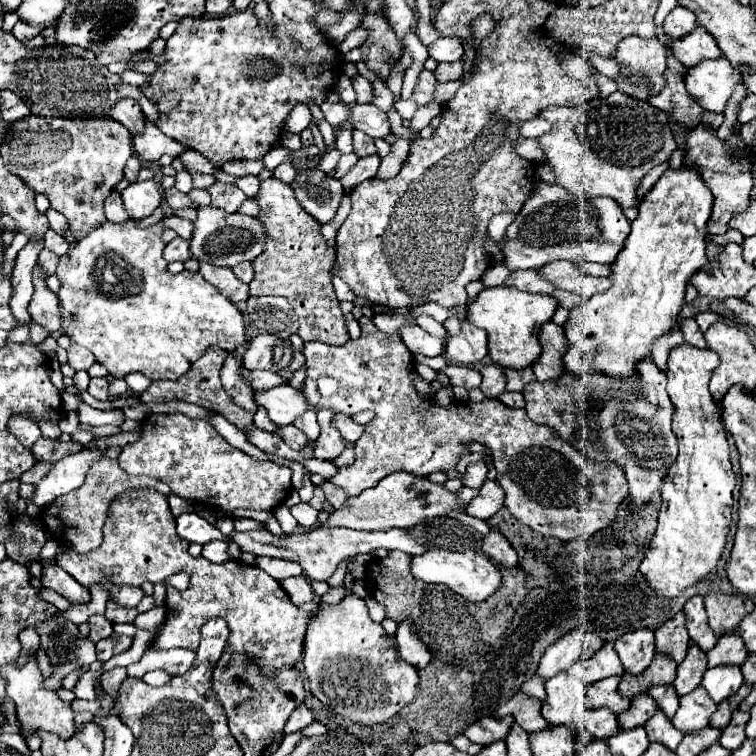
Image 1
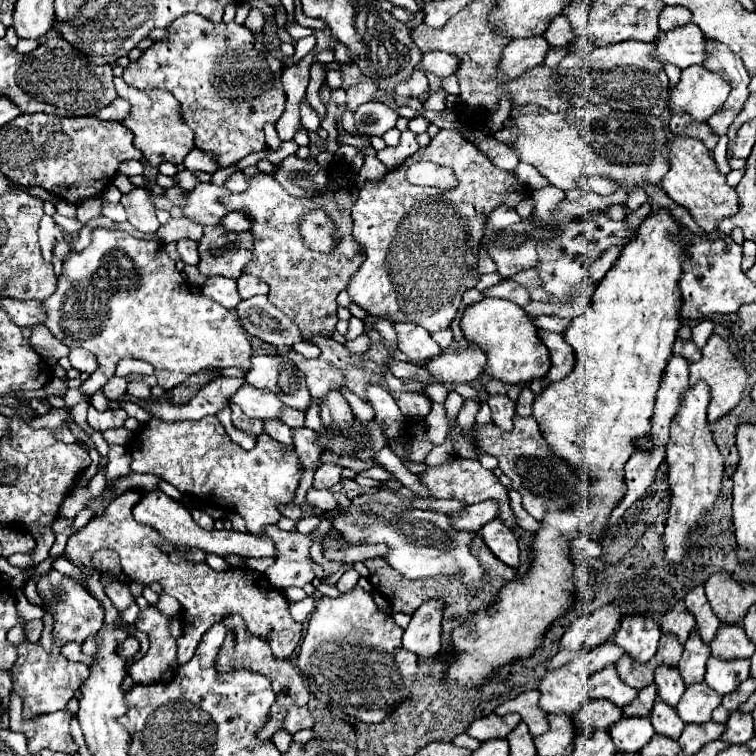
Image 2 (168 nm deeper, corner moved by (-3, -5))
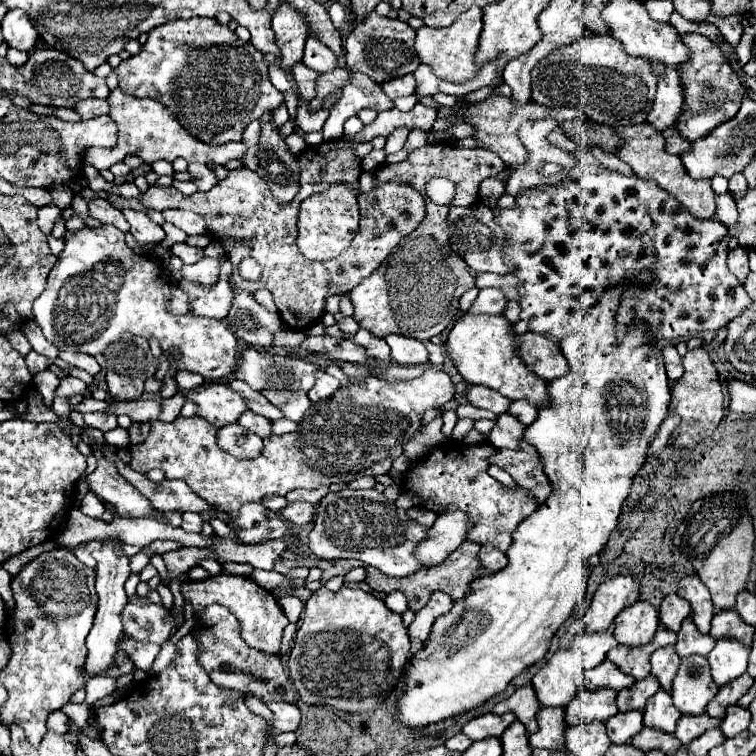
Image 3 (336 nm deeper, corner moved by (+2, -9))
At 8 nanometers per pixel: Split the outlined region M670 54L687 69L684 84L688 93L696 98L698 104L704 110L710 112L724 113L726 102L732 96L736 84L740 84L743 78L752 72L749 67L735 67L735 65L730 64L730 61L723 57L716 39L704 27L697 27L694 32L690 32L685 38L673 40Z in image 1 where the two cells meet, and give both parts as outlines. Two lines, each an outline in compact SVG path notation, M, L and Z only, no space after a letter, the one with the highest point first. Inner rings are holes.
M697 27L685 38L671 42L670 54L681 62L686 69L694 68L704 60L723 58L722 50L716 39L704 27Z
M726 57L704 60L685 71L684 84L698 104L710 112L724 113L725 105L743 78L751 73L749 67L735 67Z

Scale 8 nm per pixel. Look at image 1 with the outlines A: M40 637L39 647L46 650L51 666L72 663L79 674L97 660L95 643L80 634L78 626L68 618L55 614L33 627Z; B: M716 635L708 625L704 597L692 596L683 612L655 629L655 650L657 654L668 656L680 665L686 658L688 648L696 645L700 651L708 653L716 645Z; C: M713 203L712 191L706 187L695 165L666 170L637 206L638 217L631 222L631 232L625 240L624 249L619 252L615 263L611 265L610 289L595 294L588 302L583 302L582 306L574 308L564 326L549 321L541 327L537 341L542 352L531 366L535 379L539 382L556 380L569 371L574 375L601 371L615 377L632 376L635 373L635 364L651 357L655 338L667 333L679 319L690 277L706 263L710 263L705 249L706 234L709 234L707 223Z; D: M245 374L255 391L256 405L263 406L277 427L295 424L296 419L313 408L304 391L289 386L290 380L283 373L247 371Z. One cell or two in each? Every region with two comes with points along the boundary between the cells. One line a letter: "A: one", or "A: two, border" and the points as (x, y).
A: one
B: two, border (683, 612), (684, 625), (691, 644)
C: two, border (563, 326), (568, 343), (562, 358), (565, 372)
D: two, border (288, 385), (286, 383), (275, 385), (255, 392)

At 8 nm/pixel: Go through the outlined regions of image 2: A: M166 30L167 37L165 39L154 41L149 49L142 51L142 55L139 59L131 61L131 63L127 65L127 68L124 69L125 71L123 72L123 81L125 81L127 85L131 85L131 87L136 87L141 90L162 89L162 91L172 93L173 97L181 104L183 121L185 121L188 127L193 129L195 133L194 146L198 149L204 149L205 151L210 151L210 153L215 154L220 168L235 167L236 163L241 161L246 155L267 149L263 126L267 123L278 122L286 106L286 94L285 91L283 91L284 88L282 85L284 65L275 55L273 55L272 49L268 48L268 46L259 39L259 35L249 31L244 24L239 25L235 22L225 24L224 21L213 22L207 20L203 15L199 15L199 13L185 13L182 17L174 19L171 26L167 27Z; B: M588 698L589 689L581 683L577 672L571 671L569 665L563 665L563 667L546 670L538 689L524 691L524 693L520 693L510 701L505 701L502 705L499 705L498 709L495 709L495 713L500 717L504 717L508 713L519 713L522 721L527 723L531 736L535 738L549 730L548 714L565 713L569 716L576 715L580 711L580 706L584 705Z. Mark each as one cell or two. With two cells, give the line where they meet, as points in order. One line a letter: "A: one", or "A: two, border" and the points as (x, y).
A: one
B: two, border (538, 689), (539, 698), (537, 704), (547, 714)

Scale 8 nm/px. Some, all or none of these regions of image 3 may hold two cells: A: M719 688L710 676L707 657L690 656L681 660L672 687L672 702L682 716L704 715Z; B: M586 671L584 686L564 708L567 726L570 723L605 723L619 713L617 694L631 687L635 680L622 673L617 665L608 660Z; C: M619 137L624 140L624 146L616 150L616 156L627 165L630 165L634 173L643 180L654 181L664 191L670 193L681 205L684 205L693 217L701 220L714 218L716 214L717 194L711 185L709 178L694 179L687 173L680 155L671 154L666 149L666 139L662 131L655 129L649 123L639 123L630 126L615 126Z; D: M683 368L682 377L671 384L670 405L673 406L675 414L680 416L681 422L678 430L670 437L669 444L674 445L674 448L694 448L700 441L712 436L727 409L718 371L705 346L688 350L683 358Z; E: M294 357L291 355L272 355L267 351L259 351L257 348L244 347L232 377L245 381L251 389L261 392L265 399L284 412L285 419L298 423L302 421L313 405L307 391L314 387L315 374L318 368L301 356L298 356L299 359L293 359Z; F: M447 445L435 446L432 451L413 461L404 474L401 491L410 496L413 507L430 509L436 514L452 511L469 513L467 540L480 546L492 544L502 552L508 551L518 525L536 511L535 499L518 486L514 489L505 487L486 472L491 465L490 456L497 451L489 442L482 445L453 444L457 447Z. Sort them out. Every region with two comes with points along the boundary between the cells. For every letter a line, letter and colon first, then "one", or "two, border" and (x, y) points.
A: one
B: two, border (583, 688), (588, 690), (611, 688), (617, 693)
C: one
D: one
E: two, border (260, 391), (263, 388), (289, 388), (300, 389), (306, 392)
F: one

